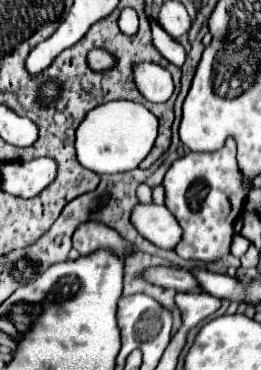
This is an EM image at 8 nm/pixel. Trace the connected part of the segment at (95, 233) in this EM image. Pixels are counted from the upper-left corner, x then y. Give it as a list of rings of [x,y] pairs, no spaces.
[[[90,221],[90,223],[80,225],[72,237],[72,243],[80,255],[90,255],[98,249],[110,249],[120,259],[126,259],[128,255],[132,255],[130,243],[124,241],[114,229],[110,229],[102,223]]]

